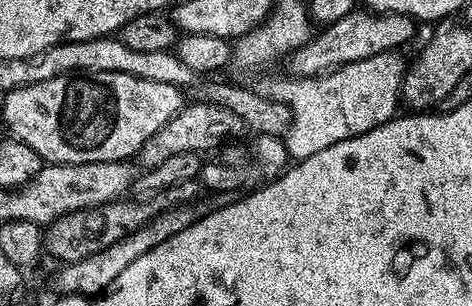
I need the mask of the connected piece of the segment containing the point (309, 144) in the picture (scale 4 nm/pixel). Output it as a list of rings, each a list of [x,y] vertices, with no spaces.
[[[393,51],[374,55],[370,59],[362,59],[358,63],[342,65],[318,77],[302,77],[292,81],[272,81],[266,88],[267,96],[275,101],[286,103],[292,112],[292,125],[284,134],[284,145],[293,162],[299,163],[310,159],[310,155],[318,155],[318,151],[326,151],[334,147],[334,143],[342,143],[351,137],[368,133],[374,127],[384,125],[397,116],[396,104],[401,104],[400,88],[404,82],[406,61],[400,58],[399,52]]]

